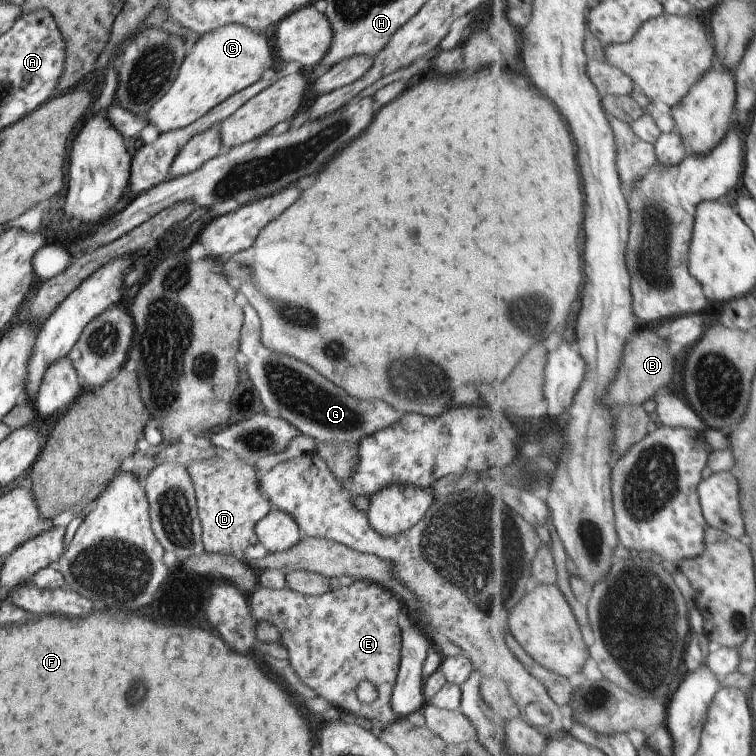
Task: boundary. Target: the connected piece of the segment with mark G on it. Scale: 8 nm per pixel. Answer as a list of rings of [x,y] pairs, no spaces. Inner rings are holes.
[[[249,303],[242,306],[242,325],[238,340],[238,350],[245,355],[247,376],[257,390],[264,410],[270,415],[283,418],[299,433],[303,433],[315,442],[349,442],[358,443],[362,438],[375,434],[379,430],[393,426],[400,418],[389,404],[382,400],[363,400],[353,398],[317,374],[311,366],[305,366],[289,356],[271,352],[260,341],[260,322],[257,313]]]

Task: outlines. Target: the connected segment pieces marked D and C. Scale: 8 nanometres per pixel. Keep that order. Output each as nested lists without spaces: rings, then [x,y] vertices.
[[[217,458],[190,462],[185,468],[195,492],[203,550],[209,554],[240,556],[247,546],[257,542],[255,525],[269,512],[269,504],[259,490],[256,470],[243,459],[225,462]]]
[[[229,24],[205,33],[192,43],[190,52],[184,55],[173,84],[145,113],[147,124],[159,133],[177,130],[201,118],[216,104],[259,80],[259,76],[271,66],[271,34],[253,32],[241,24]]]

